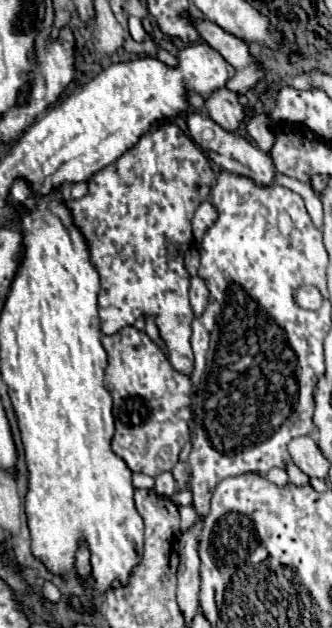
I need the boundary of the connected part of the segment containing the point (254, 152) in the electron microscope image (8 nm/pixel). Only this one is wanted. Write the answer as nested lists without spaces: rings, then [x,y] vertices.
[[[188,112],[186,114],[186,122],[188,122],[188,130],[192,140],[204,148],[204,154],[222,170],[228,170],[232,174],[238,176],[246,176],[252,178],[258,186],[274,186],[274,178],[276,178],[276,166],[270,154],[262,152],[258,146],[252,146],[240,132],[230,132],[230,130],[222,130],[222,126],[218,126],[210,116],[202,114],[202,112]]]

